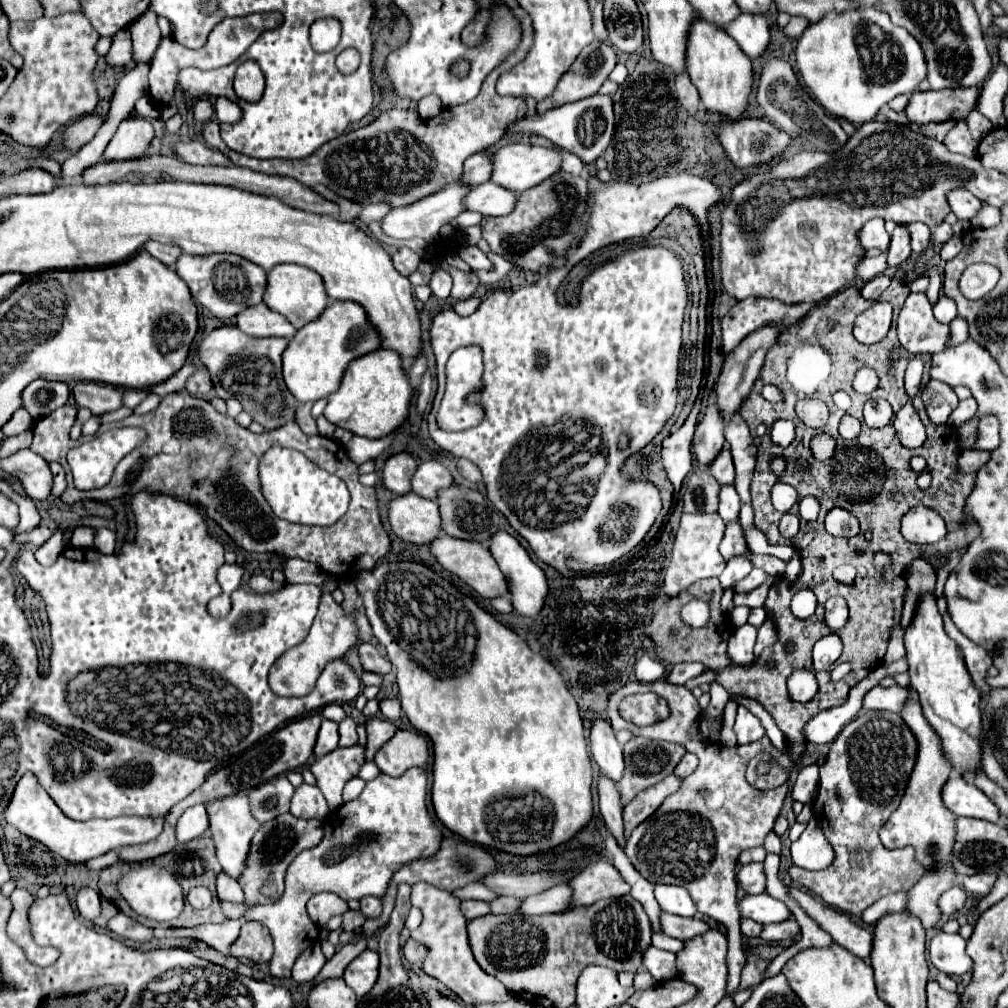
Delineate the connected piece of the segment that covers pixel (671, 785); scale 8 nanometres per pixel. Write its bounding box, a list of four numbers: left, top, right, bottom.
[623,774,681,838]

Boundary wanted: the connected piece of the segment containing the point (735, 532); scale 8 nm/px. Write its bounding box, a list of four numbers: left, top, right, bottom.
[719,522,751,560]

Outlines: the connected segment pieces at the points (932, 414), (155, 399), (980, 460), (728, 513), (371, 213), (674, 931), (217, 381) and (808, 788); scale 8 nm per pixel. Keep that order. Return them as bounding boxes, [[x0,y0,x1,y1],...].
[[923,380,959,424],[133,393,161,415],[957,450,989,474],[719,484,739,520],[359,204,389,226],[659,912,709,940],[199,324,297,430],[791,764,819,804]]

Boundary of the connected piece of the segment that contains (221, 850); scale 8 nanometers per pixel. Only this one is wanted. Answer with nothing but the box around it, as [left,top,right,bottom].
[207,794,259,880]

